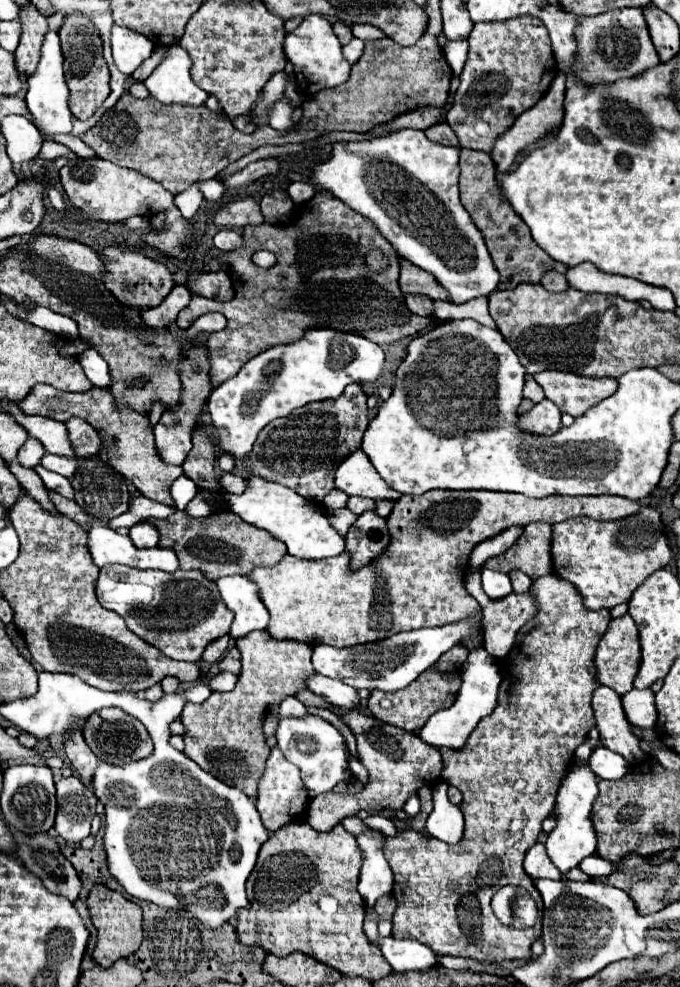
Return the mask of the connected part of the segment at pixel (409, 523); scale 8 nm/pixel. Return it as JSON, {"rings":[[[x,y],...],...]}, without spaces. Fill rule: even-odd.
{"rings":[[[428,491],[424,495],[402,495],[392,515],[388,517],[388,529],[392,541],[388,549],[370,565],[350,573],[348,553],[340,553],[330,559],[304,561],[286,555],[274,567],[260,567],[250,573],[250,579],[258,583],[260,597],[270,611],[268,633],[274,639],[294,639],[308,645],[334,645],[350,647],[358,643],[372,643],[390,637],[392,633],[412,631],[420,627],[440,627],[446,623],[462,621],[480,611],[478,601],[464,589],[464,577],[468,575],[468,557],[472,549],[512,525],[528,525],[534,521],[560,523],[570,517],[592,517],[598,521],[614,521],[634,515],[640,509],[638,501],[626,501],[624,497],[544,497],[530,499],[518,493],[500,491]]]}

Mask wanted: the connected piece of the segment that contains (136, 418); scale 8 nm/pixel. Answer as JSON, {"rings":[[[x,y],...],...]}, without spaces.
{"rings":[[[36,385],[32,391],[34,393],[18,403],[26,415],[44,415],[62,423],[66,423],[70,417],[80,417],[88,421],[108,441],[110,465],[118,469],[120,475],[130,479],[144,497],[174,507],[174,499],[170,497],[170,485],[184,473],[184,469],[182,465],[166,465],[158,457],[148,415],[138,413],[130,407],[118,407],[108,387],[92,387],[86,393],[68,393],[58,391],[50,385]]]}

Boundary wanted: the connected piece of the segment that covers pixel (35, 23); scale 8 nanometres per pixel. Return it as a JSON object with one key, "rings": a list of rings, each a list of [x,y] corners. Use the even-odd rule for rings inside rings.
{"rings":[[[34,5],[22,7],[18,19],[22,23],[22,37],[18,49],[14,51],[16,69],[30,77],[30,73],[34,73],[34,69],[38,67],[42,37],[48,33],[48,23],[46,17],[40,15],[38,9],[34,9]]]}

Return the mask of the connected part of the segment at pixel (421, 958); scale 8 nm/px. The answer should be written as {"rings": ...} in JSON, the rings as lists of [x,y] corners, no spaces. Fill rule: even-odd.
{"rings":[[[364,921],[364,933],[370,937],[374,945],[382,949],[382,955],[392,965],[394,971],[424,971],[436,965],[436,955],[430,947],[422,945],[414,939],[394,939],[394,937],[380,937],[376,929],[376,921]]]}

